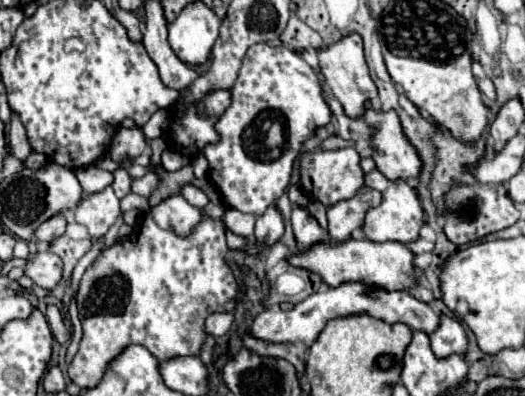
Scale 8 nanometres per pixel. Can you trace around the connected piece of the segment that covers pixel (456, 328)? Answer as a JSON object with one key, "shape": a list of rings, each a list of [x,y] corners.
{"shape":[[[446,313],[438,315],[440,315],[440,325],[430,335],[434,355],[436,357],[448,357],[452,353],[462,355],[466,351],[466,333],[462,323],[456,317],[448,317]]]}

